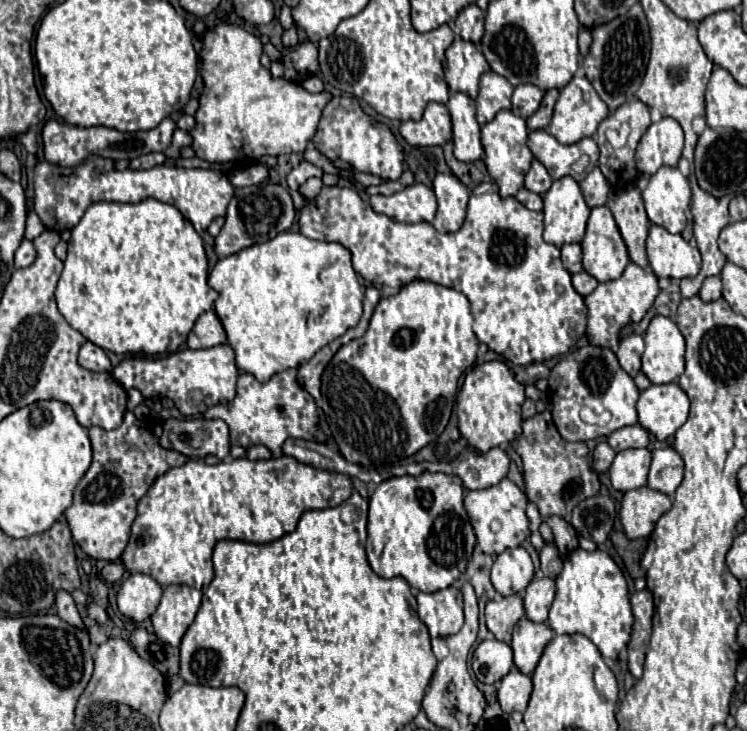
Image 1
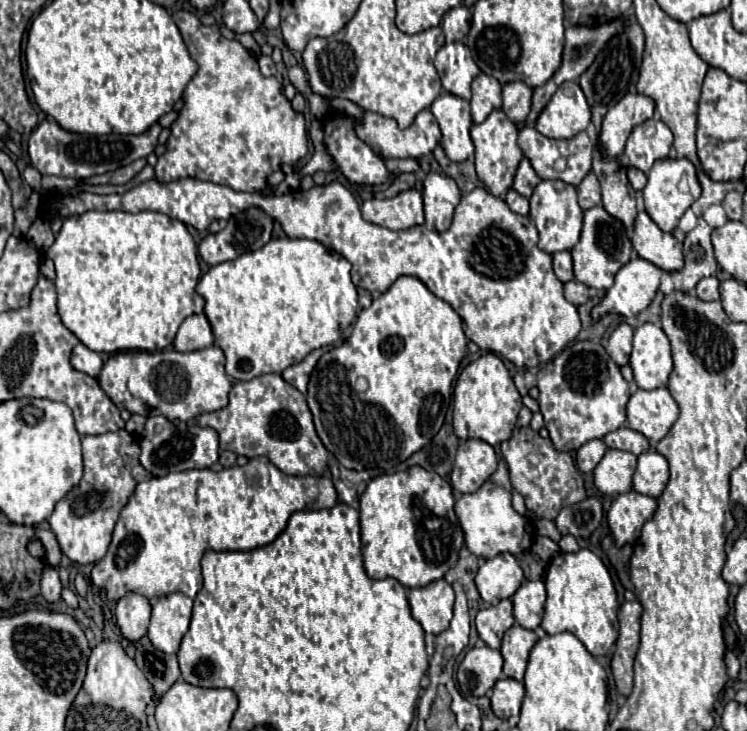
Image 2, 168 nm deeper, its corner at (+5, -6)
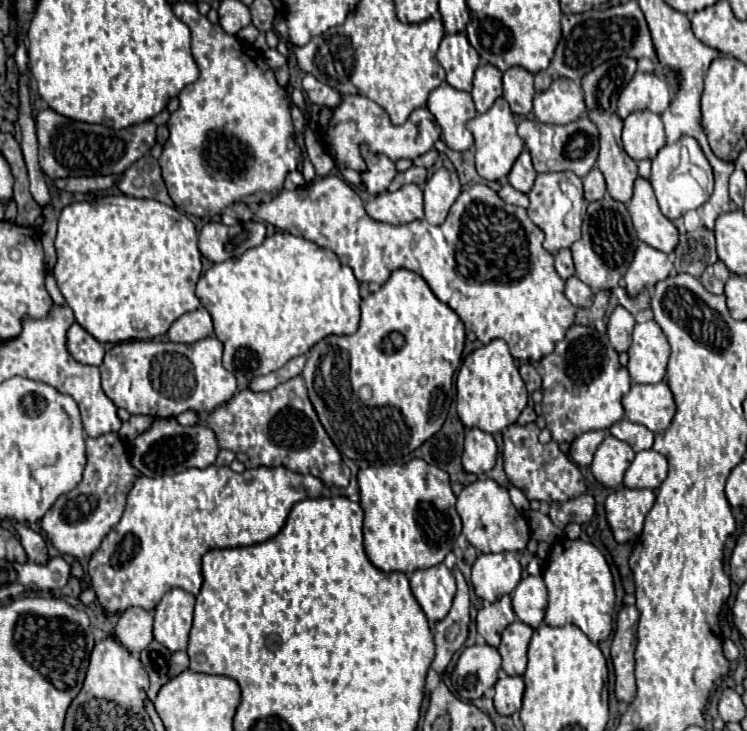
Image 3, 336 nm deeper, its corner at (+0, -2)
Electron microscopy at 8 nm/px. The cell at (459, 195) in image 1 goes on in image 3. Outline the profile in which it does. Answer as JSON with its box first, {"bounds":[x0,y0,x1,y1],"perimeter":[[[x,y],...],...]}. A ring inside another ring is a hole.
{"bounds":[424,168,460,224],"perimeter":[[[440,168],[424,186],[424,214],[430,224],[442,224],[448,216],[450,206],[460,196],[458,174],[446,168]]]}

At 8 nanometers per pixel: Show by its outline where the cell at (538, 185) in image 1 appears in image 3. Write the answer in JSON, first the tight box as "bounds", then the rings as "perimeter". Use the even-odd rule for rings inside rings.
{"bounds":[508,150,536,192],"perimeter":[[[524,150],[518,160],[514,162],[510,174],[508,174],[508,182],[520,190],[520,192],[530,192],[532,186],[534,186],[534,180],[536,180],[536,170],[532,166],[532,160],[530,160],[530,152]]]}

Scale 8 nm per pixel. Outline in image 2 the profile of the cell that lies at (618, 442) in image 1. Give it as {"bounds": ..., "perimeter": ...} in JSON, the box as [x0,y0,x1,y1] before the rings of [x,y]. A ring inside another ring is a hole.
{"bounds":[603,426,649,456],"perimeter":[[[621,426],[615,432],[609,432],[603,440],[605,440],[605,444],[609,448],[627,450],[627,452],[633,452],[635,456],[649,450],[649,440],[641,432],[635,432],[631,428],[627,428],[627,426]]]}

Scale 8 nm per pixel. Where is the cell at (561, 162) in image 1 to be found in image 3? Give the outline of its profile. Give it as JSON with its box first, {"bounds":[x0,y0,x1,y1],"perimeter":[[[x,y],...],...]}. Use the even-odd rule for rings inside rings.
{"bounds":[518,116,598,176],"perimeter":[[[580,116],[576,122],[570,122],[566,126],[552,126],[552,124],[540,124],[536,120],[522,120],[518,124],[518,136],[526,142],[526,148],[530,150],[532,164],[536,172],[562,172],[570,170],[576,176],[586,176],[598,156],[598,128],[588,120],[588,116]]]}

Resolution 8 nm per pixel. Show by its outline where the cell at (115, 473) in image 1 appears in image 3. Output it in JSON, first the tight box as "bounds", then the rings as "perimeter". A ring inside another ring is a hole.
{"bounds":[40,432,142,560],"perimeter":[[[116,432],[98,438],[86,438],[86,456],[88,464],[82,482],[74,490],[62,494],[40,522],[52,546],[56,546],[62,554],[74,556],[76,560],[88,560],[90,554],[98,550],[102,538],[122,518],[126,496],[134,480],[142,476],[138,470],[134,470],[128,448]]]}

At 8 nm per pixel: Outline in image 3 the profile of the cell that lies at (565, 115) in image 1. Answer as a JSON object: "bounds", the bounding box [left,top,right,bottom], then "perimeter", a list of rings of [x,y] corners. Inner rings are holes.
{"bounds":[534,78,586,124],"perimeter":[[[558,78],[552,86],[534,96],[534,116],[544,124],[570,124],[586,112],[580,82]]]}

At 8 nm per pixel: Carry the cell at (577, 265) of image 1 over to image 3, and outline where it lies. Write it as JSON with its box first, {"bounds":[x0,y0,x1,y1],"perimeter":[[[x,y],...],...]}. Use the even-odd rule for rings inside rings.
{"bounds":[554,248,574,280],"perimeter":[[[568,248],[560,250],[556,256],[554,256],[554,268],[556,272],[560,274],[560,278],[568,280],[570,276],[574,276],[574,262],[572,262],[572,252]]]}

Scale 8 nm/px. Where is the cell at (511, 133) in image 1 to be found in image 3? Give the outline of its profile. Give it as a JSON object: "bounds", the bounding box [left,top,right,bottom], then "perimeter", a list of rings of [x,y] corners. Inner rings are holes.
{"bounds":[468,98,524,182],"perimeter":[[[498,98],[494,102],[494,106],[484,112],[474,116],[468,124],[468,130],[474,130],[474,144],[476,144],[476,170],[482,178],[490,180],[490,182],[498,182],[504,180],[506,174],[510,174],[510,166],[514,166],[518,154],[524,150],[524,142],[522,138],[516,134],[516,122],[514,122],[514,114],[508,106],[508,102],[504,98]]]}

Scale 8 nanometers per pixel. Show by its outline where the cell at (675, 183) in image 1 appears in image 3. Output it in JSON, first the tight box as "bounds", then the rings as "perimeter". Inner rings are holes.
{"bounds":[650,136,714,220],"perimeter":[[[682,136],[678,140],[678,144],[666,144],[656,154],[656,158],[652,160],[650,184],[654,188],[654,194],[658,198],[662,214],[668,220],[676,220],[682,214],[686,214],[688,210],[694,210],[694,208],[702,206],[710,198],[714,178],[712,178],[712,168],[708,164],[706,156],[702,154],[700,146],[696,144],[696,140],[688,138],[688,136]]]}

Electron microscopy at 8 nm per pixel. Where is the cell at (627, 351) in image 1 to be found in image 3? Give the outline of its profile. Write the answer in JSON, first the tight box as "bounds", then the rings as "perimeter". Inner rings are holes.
{"bounds":[608,306,636,352],"perimeter":[[[618,306],[612,312],[612,316],[608,320],[608,338],[610,338],[616,352],[626,352],[630,348],[634,324],[636,324],[634,316],[626,308]]]}

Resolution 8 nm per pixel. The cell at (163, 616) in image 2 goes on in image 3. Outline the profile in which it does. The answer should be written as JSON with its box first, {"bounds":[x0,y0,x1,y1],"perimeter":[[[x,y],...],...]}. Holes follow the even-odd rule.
{"bounds":[154,588,194,650],"perimeter":[[[172,588],[154,608],[154,638],[168,650],[186,650],[192,628],[194,596],[182,588]]]}

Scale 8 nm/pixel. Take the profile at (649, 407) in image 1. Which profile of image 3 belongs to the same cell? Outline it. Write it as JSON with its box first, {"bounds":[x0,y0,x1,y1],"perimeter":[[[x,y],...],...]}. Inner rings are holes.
{"bounds":[622,382,674,434],"perimeter":[[[666,382],[658,384],[632,384],[630,392],[622,398],[626,418],[636,424],[644,424],[654,434],[662,434],[674,414],[674,396]]]}

